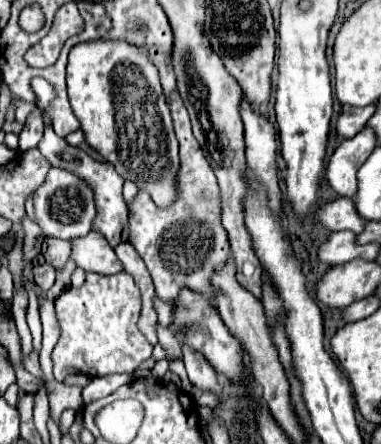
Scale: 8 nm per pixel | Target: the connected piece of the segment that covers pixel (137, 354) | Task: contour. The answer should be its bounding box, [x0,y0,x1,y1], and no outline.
[54,273,152,381]

